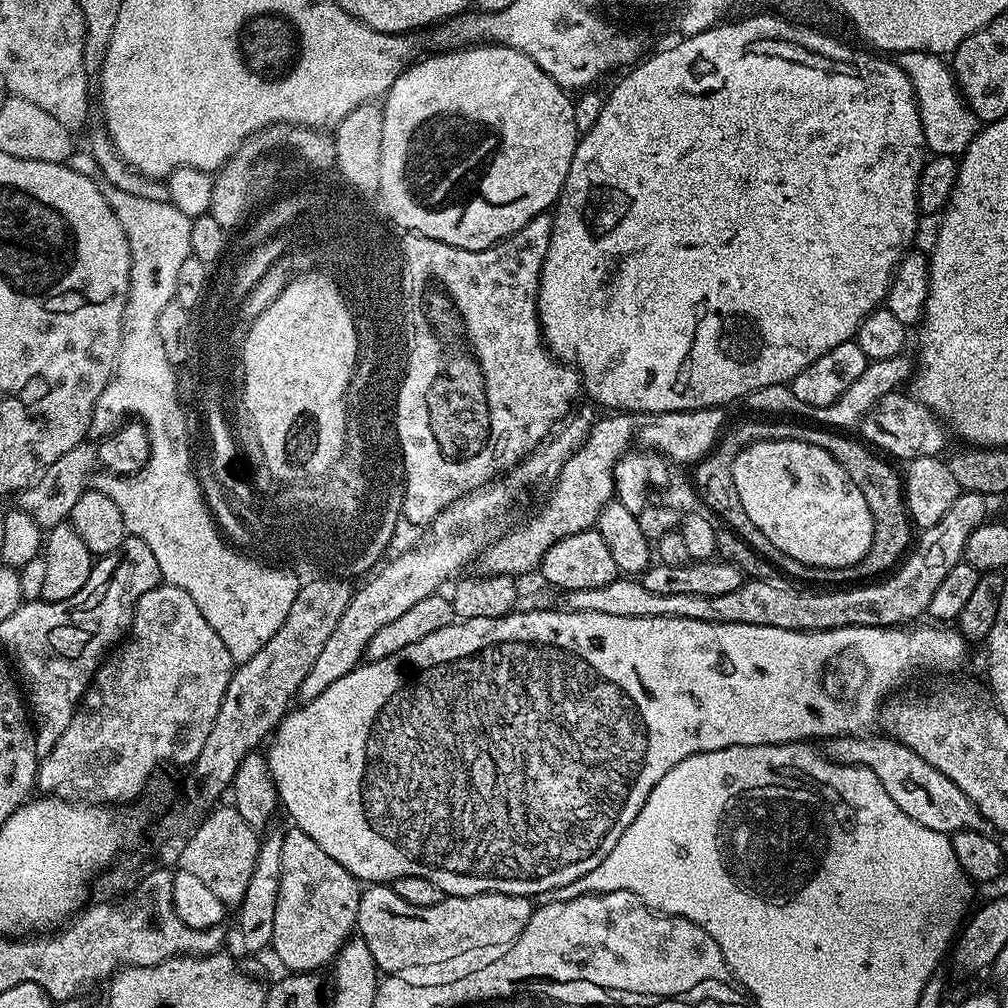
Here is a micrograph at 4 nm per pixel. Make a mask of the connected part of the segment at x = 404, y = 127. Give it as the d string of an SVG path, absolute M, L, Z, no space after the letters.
M482 43L479 46L465 46L459 50L444 50L439 54L428 54L423 58L417 59L415 62L405 68L399 78L393 82L392 87L388 89L382 100L384 110L384 121L382 122L382 162L380 163L380 190L378 199L384 203L384 208L388 211L388 216L400 228L408 228L409 233L419 234L421 236L429 236L434 238L440 244L449 244L450 246L458 246L462 250L486 250L490 246L494 246L500 240L505 240L507 236L513 236L518 230L522 230L522 226L526 226L526 222L530 222L535 216L545 215L560 199L560 191L566 182L566 174L570 174L570 162L574 158L574 150L578 133L574 126L574 106L572 105L573 97L569 95L565 89L558 86L558 82L554 82L554 78L550 78L550 74L546 74L546 70L542 70L542 66L538 66L538 62L534 62L534 58L526 58L526 54L522 54L513 48L507 48L501 44Z

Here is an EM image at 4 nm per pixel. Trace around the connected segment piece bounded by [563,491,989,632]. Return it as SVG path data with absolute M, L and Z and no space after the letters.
M961 491L954 506L942 514L941 520L919 533L914 547L891 575L854 588L805 590L791 583L775 584L772 580L748 578L738 586L738 590L730 590L730 594L654 594L646 590L639 579L617 578L601 588L565 591L563 607L569 612L618 614L618 618L690 618L711 624L778 626L782 630L799 632L834 630L842 626L908 626L927 613L930 598L934 598L934 590L938 590L942 578L946 578L946 574L961 563L970 534L985 523L988 504L989 501L980 492Z

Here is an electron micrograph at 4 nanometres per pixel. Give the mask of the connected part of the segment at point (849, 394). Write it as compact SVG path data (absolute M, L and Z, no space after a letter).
M906 354L895 356L886 360L871 361L861 377L854 382L849 389L844 390L838 399L830 406L818 407L807 406L806 402L798 402L794 398L794 390L788 384L775 384L774 386L762 386L762 390L754 390L746 398L746 404L753 408L756 414L788 414L793 412L793 417L801 418L818 426L848 430L848 427L855 427L863 416L879 401L890 392L897 391L907 379L911 379L914 372L914 362Z

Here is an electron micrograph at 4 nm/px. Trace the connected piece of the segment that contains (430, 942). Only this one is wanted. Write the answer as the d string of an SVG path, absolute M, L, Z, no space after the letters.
M376 882L360 893L356 932L370 946L377 969L384 974L408 974L411 968L448 964L463 952L503 949L515 942L530 922L534 904L527 896L479 892L476 896L445 895L438 906L410 906L391 886Z

